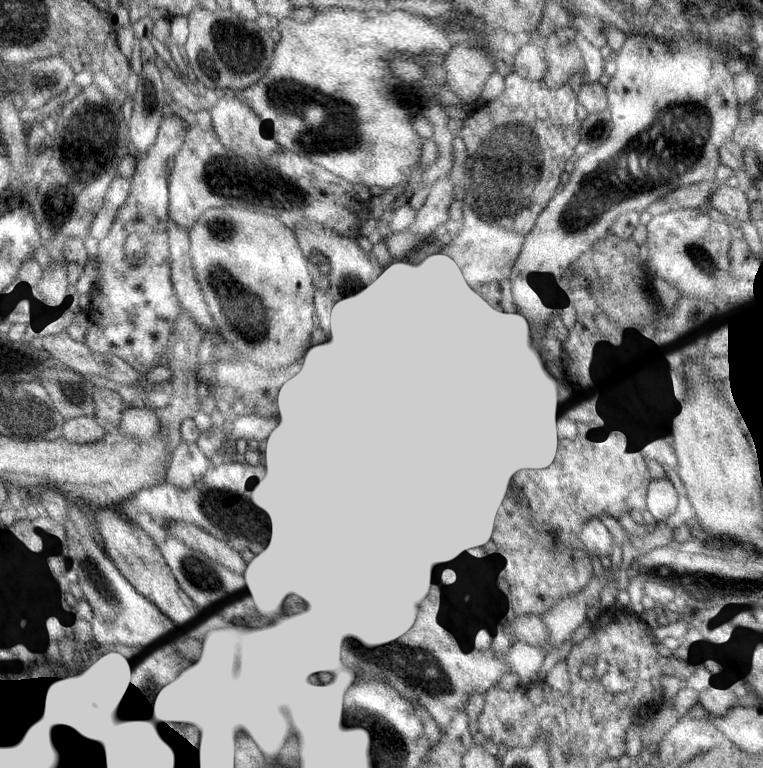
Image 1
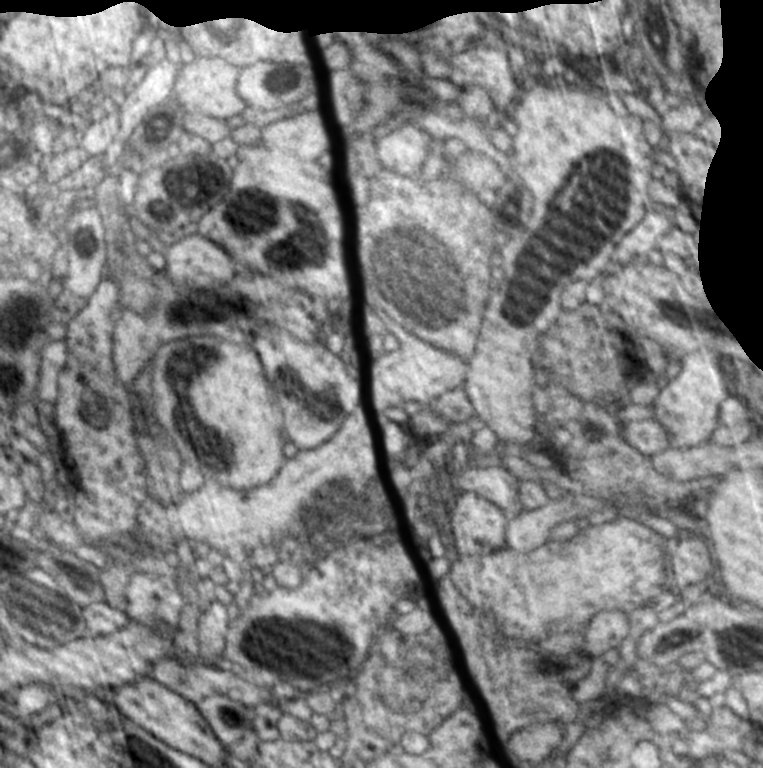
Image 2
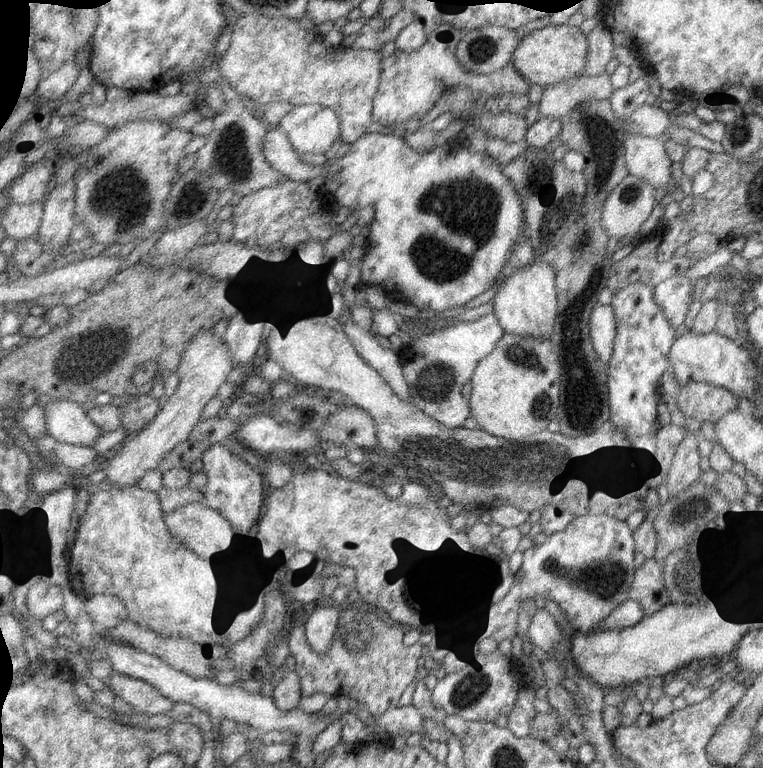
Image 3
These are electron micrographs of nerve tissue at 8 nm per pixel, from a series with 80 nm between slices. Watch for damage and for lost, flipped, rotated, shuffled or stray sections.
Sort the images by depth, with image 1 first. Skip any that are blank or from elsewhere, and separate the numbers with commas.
1, 2, 3

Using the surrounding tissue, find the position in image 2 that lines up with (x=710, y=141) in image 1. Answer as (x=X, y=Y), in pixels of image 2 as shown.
(x=630, y=183)

